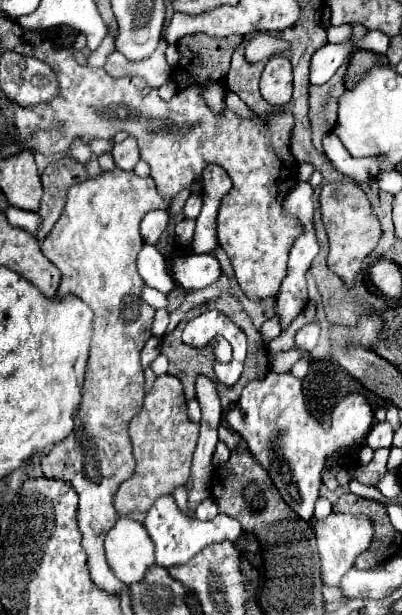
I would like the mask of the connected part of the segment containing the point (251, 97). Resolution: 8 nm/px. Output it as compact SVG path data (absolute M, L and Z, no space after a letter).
M246 35L244 41L240 43L240 47L234 51L232 55L232 65L230 71L226 75L226 87L230 91L234 91L252 111L256 113L268 113L268 111L276 111L274 105L270 105L258 91L258 81L260 81L260 73L264 71L266 61L258 61L258 63L248 63L244 57L244 49L248 45L252 37Z

